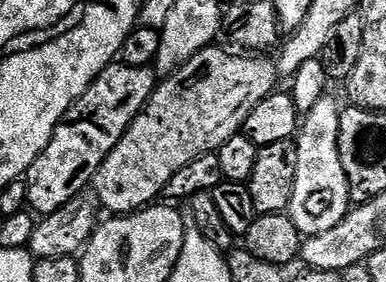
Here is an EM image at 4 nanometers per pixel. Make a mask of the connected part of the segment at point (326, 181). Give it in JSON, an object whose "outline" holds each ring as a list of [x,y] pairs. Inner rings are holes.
{"outline":[[[326,94],[303,117],[294,140],[298,150],[298,166],[293,182],[293,196],[286,212],[305,238],[321,236],[326,234],[326,230],[334,230],[334,226],[338,226],[338,222],[342,222],[350,210],[346,170],[342,170],[342,158],[338,154],[341,111],[341,105],[336,105],[331,95]]]}

